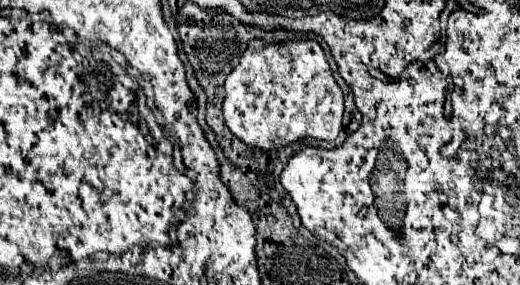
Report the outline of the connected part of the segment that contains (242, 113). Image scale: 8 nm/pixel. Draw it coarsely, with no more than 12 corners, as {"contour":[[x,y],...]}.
{"contour":[[254,39],[226,127],[272,151],[334,141],[344,99],[316,41]]}

